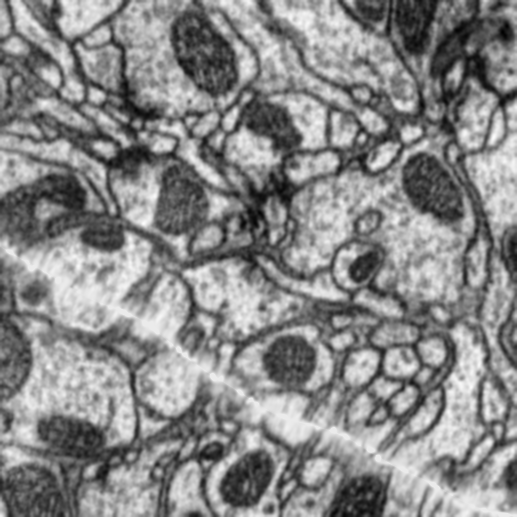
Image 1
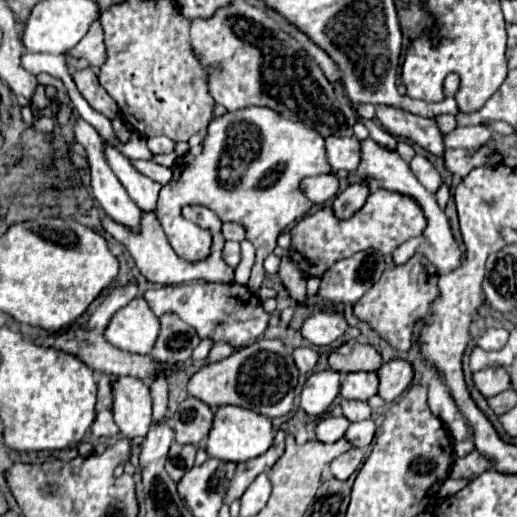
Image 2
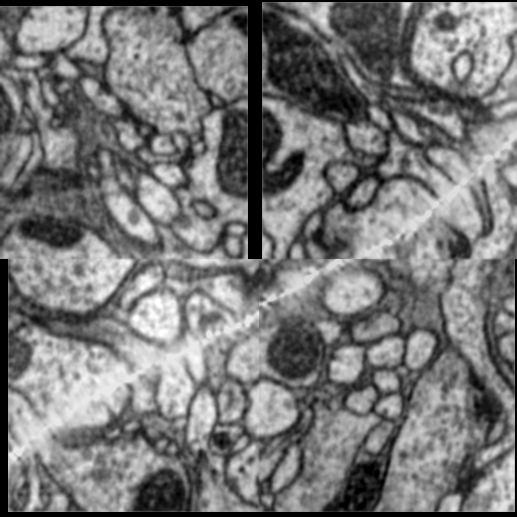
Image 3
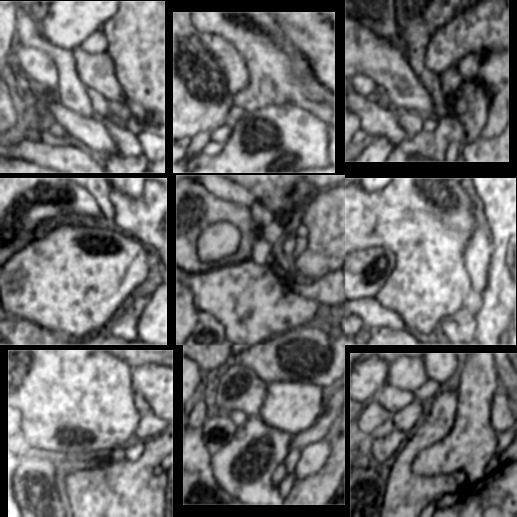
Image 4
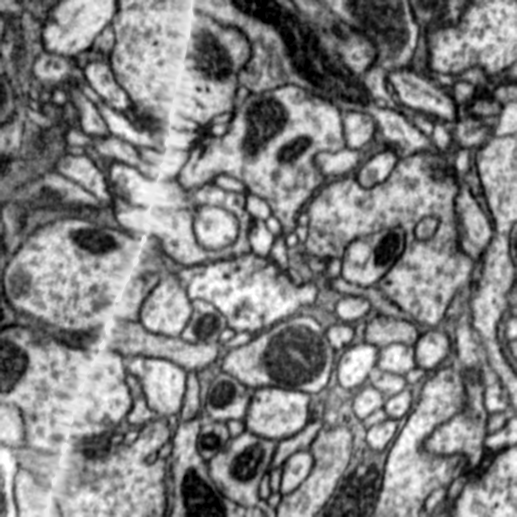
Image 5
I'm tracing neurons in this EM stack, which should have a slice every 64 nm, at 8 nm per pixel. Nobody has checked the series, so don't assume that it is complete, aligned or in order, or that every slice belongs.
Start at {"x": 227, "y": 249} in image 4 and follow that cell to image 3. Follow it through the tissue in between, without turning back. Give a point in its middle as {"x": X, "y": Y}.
{"x": 271, "y": 159}

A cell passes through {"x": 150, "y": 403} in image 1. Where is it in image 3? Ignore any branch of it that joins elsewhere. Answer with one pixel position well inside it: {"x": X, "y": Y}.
{"x": 175, "y": 391}

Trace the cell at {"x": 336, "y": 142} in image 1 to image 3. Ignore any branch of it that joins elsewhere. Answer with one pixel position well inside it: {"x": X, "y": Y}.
{"x": 363, "y": 136}

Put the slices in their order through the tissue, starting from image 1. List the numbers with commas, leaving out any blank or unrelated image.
1, 4, 5, 2, 3

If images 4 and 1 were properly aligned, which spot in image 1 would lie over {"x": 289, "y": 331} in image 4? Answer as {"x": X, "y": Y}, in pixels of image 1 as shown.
{"x": 279, "y": 324}

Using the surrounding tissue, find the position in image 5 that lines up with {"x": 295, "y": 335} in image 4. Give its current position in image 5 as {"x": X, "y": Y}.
{"x": 294, "y": 326}

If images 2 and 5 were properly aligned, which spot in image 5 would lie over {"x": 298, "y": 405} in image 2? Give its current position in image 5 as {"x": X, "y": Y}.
{"x": 329, "y": 381}

